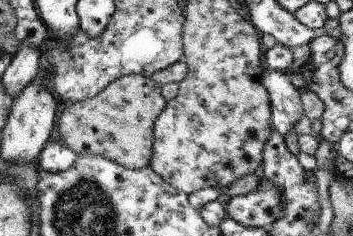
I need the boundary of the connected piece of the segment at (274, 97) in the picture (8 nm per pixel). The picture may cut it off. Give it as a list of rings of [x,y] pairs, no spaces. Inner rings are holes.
[[[262,66],[261,85],[266,89],[270,103],[272,129],[281,137],[293,133],[293,125],[303,114],[299,92],[291,85],[289,73]]]

